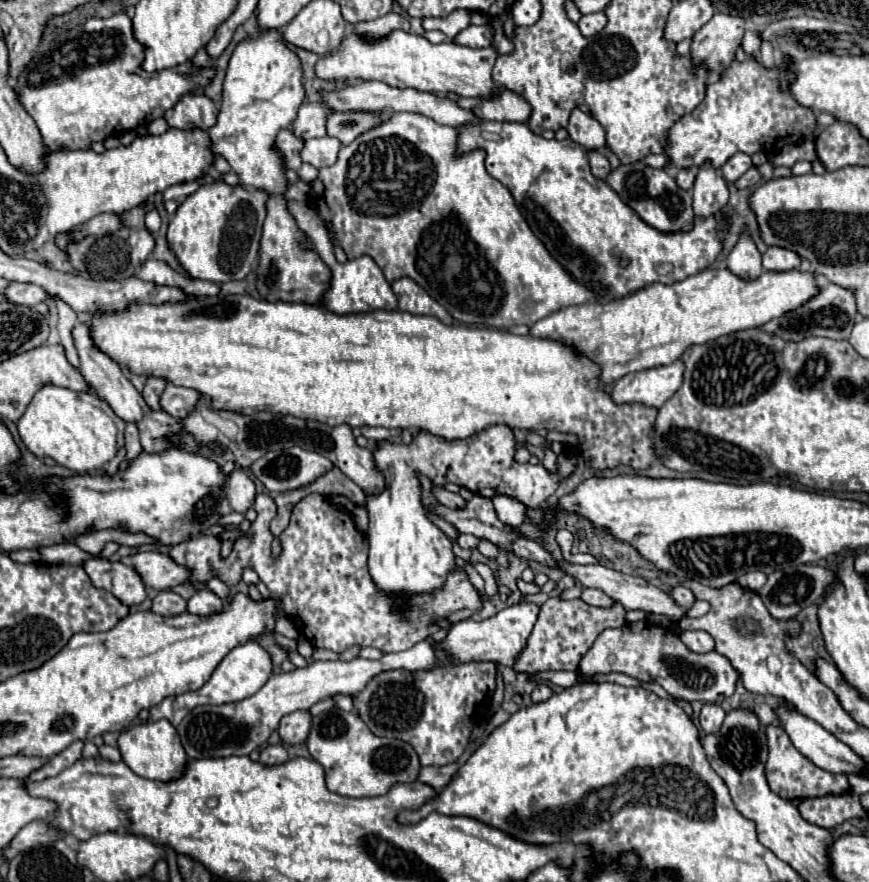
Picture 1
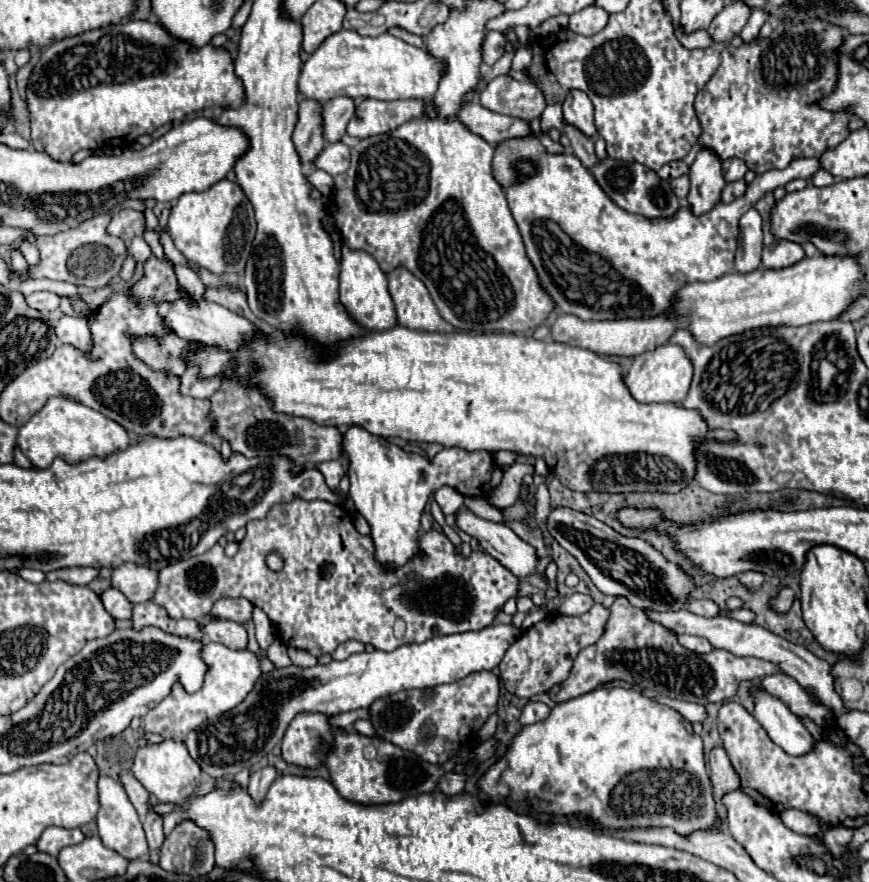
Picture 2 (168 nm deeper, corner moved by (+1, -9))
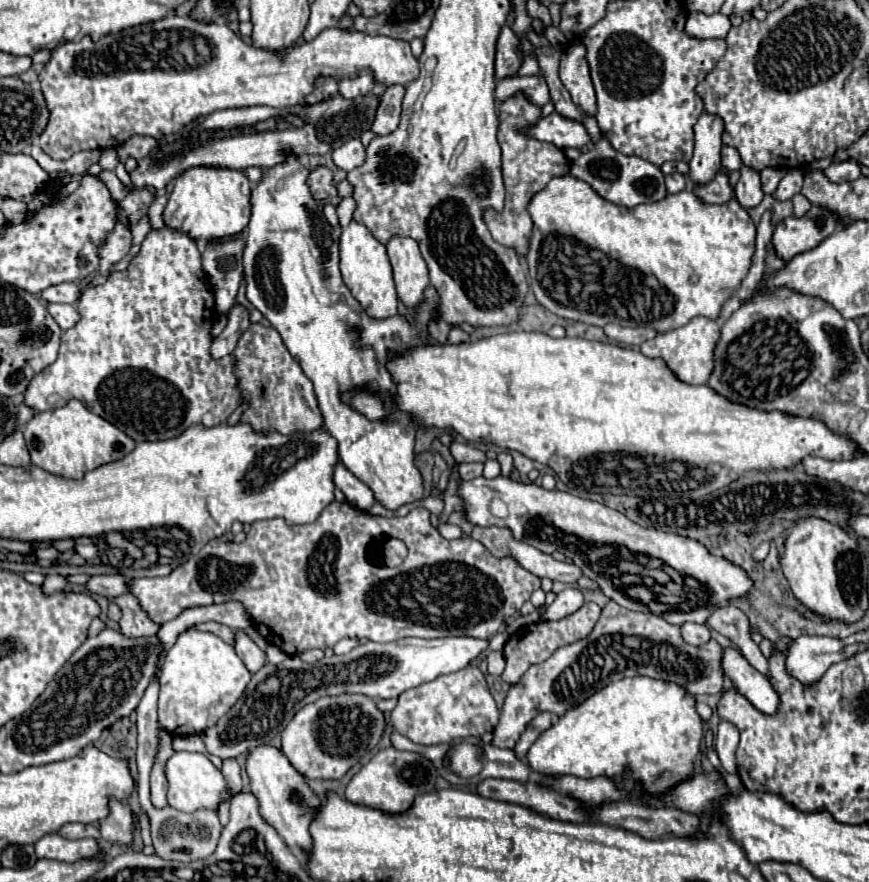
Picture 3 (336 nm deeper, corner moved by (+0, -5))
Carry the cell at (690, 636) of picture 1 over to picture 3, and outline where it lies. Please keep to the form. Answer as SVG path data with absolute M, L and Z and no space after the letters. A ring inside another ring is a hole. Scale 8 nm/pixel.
M686 622L686 624L682 624L682 638L692 646L700 646L710 640L710 630L704 624Z

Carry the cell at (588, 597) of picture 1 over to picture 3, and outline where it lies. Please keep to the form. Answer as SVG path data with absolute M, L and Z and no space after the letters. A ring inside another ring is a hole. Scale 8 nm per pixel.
M566 588L556 596L556 600L546 608L543 620L560 620L574 614L584 604L584 594L580 588Z

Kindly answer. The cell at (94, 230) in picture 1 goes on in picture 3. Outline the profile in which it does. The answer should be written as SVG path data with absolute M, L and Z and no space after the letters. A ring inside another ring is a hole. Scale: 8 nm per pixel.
M146 188L130 192L122 202L118 202L118 220L128 228L136 226L140 222L140 218L148 214L152 200L154 198Z

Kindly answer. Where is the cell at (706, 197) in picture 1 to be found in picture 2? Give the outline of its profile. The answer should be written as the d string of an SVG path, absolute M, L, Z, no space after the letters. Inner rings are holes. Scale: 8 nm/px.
M699 148L695 162L689 168L689 204L695 214L709 212L715 204L721 200L721 190L725 186L723 174L721 174L721 160L715 152L709 152L709 148Z

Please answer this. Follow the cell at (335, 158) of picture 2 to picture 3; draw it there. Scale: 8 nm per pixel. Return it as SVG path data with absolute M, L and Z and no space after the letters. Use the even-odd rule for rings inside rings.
M356 138L356 140L350 140L346 144L342 144L340 148L336 148L332 152L332 162L340 168L340 170L352 170L356 168L358 164L362 164L366 152L364 152L364 146L362 142Z

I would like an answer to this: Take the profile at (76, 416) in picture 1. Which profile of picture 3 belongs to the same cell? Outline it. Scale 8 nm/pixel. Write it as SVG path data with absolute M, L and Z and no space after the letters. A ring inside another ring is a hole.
M70 400L62 408L48 412L36 412L24 426L24 440L34 466L70 478L82 478L86 470L94 470L98 464L106 464L110 460L120 460L134 448L134 440L130 436L90 412L80 400Z

